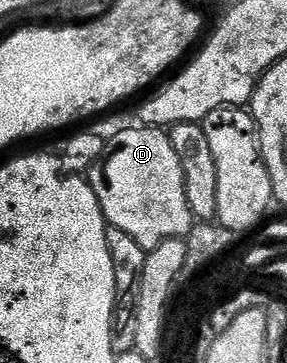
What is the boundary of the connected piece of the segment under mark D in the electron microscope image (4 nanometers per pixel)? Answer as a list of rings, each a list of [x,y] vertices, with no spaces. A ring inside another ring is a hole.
[[[132,125],[107,143],[103,162],[88,172],[89,184],[105,215],[106,224],[123,229],[147,253],[168,239],[188,236],[195,224],[185,192],[185,174],[164,130]]]

